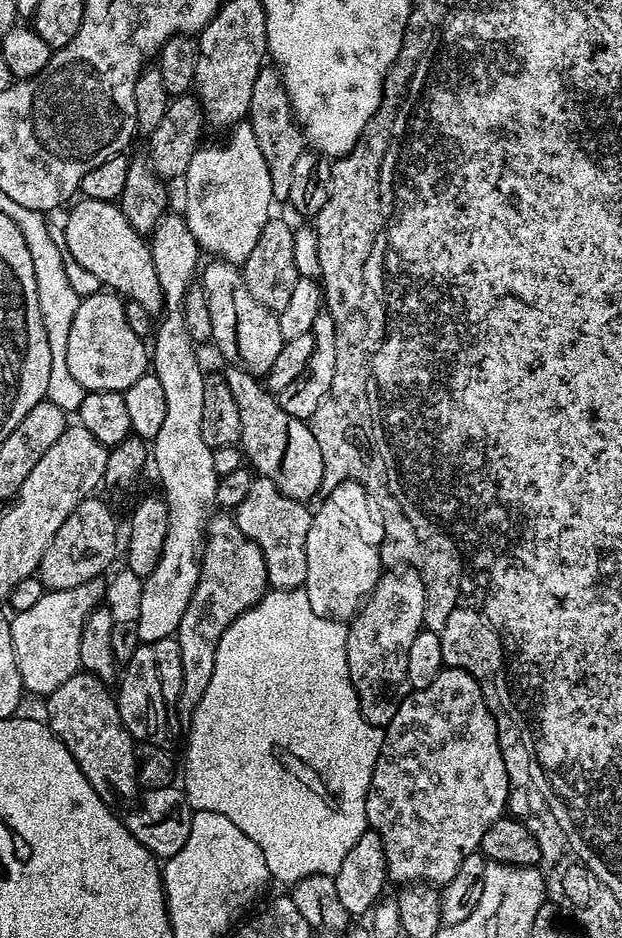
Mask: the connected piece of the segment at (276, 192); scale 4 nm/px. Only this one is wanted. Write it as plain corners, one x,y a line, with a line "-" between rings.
275,67
261,68
258,78
254,78
254,91
250,94
246,123
254,130
254,138
258,138
258,150
262,150
262,158
266,158
273,201
287,201
290,182
294,178
294,162
298,162
298,158
306,150
306,137
292,112
290,98

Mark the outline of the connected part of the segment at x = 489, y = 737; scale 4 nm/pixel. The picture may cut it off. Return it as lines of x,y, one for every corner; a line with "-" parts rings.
445,667
430,682
430,686
409,691
404,697
404,701
398,706
394,718
386,725
384,741
378,754
378,762
374,766
372,775
372,788
366,798
366,818
368,827
377,833
381,838
381,846
385,852
385,862
387,864
387,879
396,886
405,884
419,884
421,882
433,886
442,886
458,874
458,866
466,862
466,858
471,852
477,851
482,842
482,834
490,830
490,826
495,820
505,815
508,807
508,775
506,774
506,762
502,758
502,750
498,742
498,730
496,720
492,716
492,711
488,708
488,703
484,700
484,695
480,689
480,684
464,668

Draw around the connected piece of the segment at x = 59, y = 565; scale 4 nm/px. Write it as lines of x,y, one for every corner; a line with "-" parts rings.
96,499
83,500
72,511
70,518
62,522
58,534
54,534
38,569
45,589
73,588
85,584
87,580
103,577
103,572
111,566
116,556
116,516
108,509
106,501

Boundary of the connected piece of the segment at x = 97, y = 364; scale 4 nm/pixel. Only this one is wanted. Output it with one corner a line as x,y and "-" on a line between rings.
101,290
92,296
83,297
78,306
78,314
74,314
74,326
70,326
70,342
66,342
66,363
70,365
70,375
77,382
82,382
85,392
123,393
149,371
149,349
145,341
130,330
124,307
125,301
117,293

